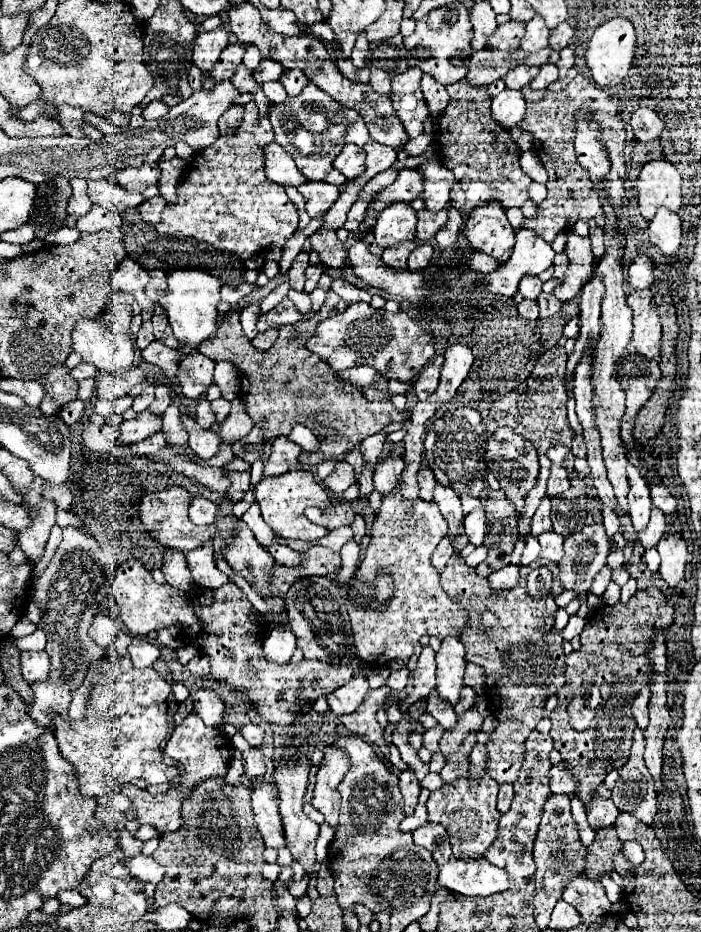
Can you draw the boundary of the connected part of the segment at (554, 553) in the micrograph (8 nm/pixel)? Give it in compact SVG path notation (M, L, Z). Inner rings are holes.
M549 531L549 533L541 533L537 539L539 539L541 547L543 547L541 549L541 557L559 563L561 557L565 555L565 551L563 551L563 541L565 541L563 535L559 535L555 531Z

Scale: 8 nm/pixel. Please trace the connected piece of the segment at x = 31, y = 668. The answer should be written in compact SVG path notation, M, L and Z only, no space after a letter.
M23 651L21 653L21 675L27 683L37 683L45 681L49 675L49 655L47 653L33 653L33 651Z

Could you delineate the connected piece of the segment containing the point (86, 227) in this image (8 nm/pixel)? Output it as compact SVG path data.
M93 205L87 215L77 219L77 229L83 233L97 233L97 231L119 227L119 225L121 225L121 215L109 209L103 209L99 205Z

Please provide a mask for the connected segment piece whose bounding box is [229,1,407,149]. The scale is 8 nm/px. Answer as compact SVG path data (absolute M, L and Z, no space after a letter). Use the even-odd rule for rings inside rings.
M243 1L239 5L231 5L231 9L229 9L229 27L237 35L239 43L243 43L243 45L257 45L265 57L279 61L285 69L299 69L299 71L303 71L319 89L329 93L343 107L357 109L365 117L365 123L369 125L369 133L371 133L371 137L377 143L383 143L383 145L389 145L389 147L395 147L395 149L399 149L405 143L407 133L403 129L401 119L397 117L397 113L393 109L393 103L391 103L389 95L379 95L379 93L373 91L371 85L353 83L347 77L343 77L339 73L337 65L333 63L333 59L329 57L329 53L327 53L327 49L325 49L325 45L321 43L319 37L311 37L311 35L285 37L285 35L275 33L261 19L259 9L253 3L249 3L249 1Z

